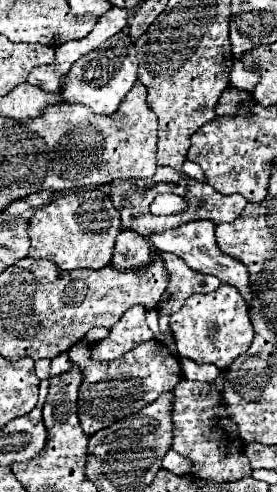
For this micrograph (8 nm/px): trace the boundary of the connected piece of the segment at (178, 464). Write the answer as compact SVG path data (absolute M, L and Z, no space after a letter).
M169 451L165 455L165 459L163 459L163 467L169 469L171 473L175 473L175 475L187 475L187 473L191 473L193 463L187 457L183 457L183 455L175 453L175 451Z

